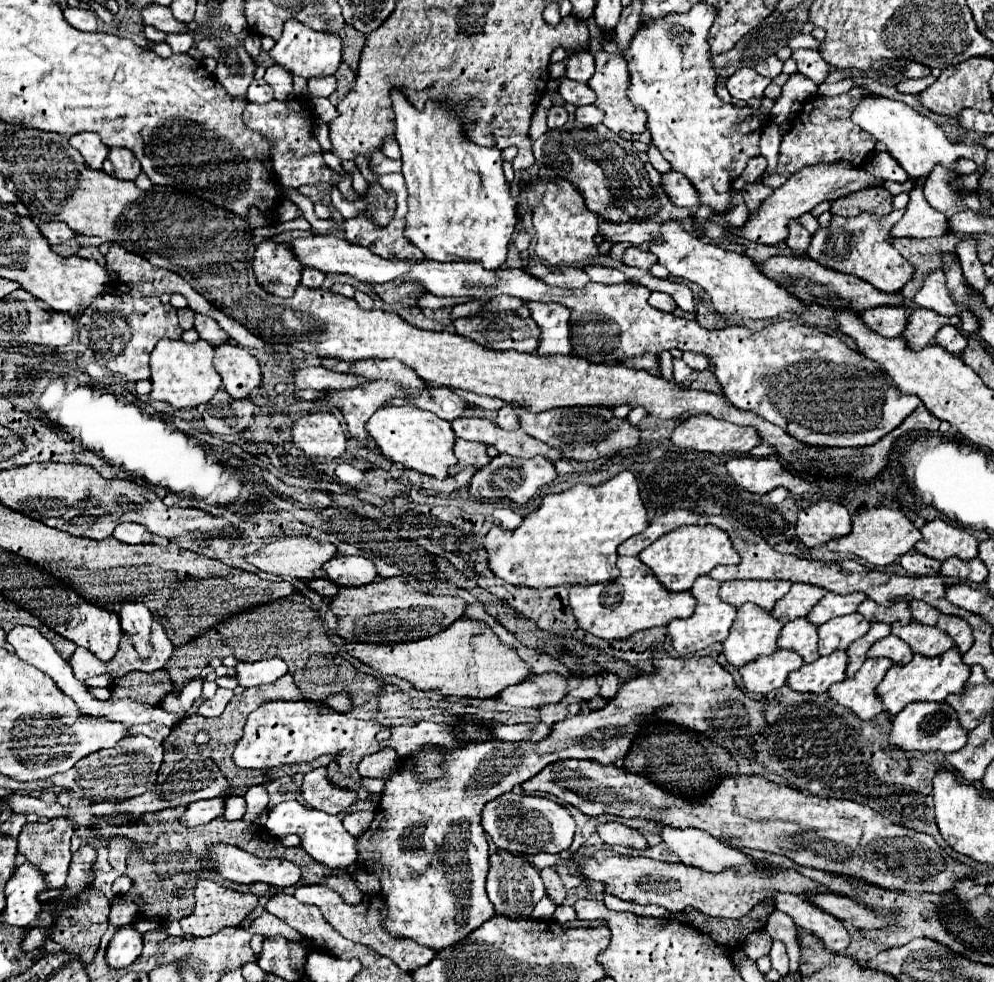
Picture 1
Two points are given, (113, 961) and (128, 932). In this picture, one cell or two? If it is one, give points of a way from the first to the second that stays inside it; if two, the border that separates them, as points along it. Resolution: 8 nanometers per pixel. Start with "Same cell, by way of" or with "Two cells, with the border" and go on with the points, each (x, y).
Same cell, by way of (112, 959)

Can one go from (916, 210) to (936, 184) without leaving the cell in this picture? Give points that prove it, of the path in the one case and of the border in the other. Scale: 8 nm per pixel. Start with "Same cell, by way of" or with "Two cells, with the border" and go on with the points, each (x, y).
Two cells, with the border (926, 176), (924, 186), (925, 199), (933, 209), (944, 213), (949, 221)

